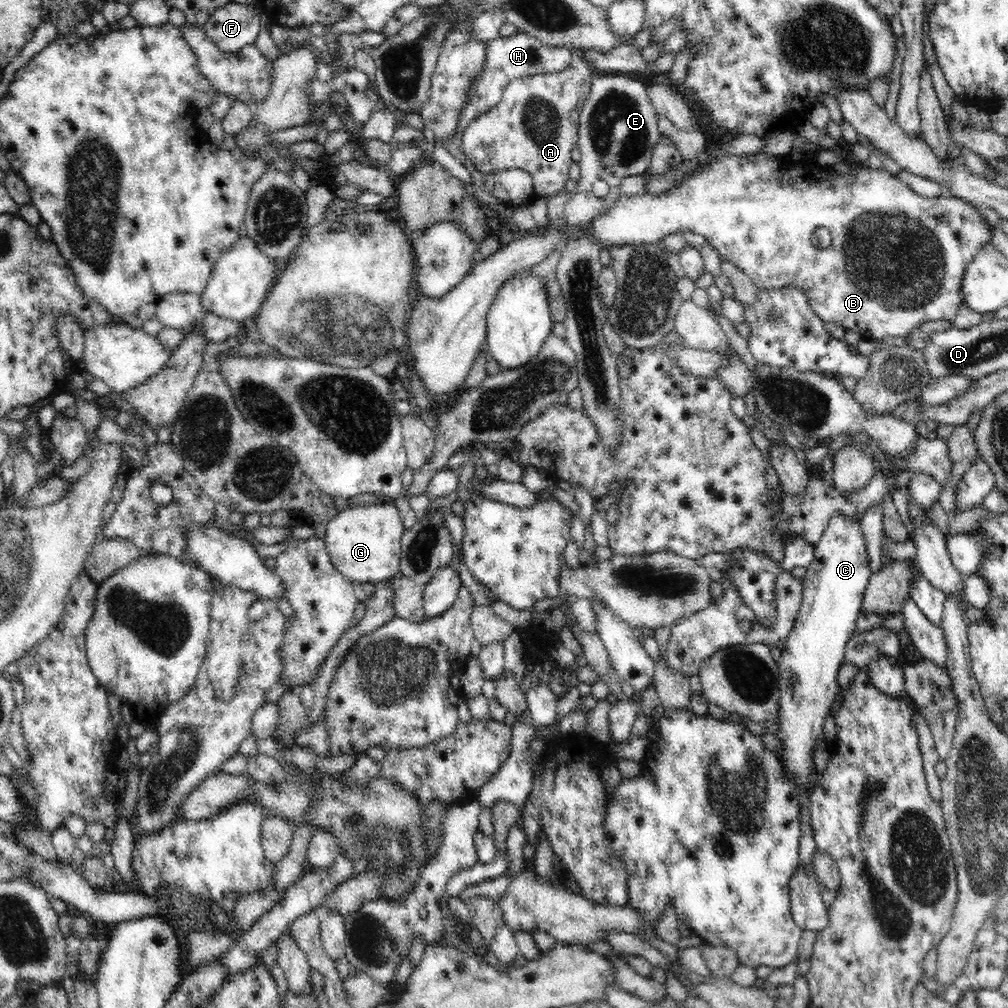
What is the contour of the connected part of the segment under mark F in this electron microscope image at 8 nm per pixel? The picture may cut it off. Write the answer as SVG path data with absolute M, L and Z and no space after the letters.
M230 2L226 6L214 10L201 27L222 53L237 53L245 45L255 44L259 32L262 30L260 10L261 8L255 2L251 5Z

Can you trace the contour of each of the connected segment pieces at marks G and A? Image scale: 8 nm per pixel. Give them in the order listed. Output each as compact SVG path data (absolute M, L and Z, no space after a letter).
M394 503L348 506L327 524L326 550L332 565L349 581L379 583L398 575L401 541L406 530Z
M574 49L568 68L554 74L533 74L514 79L504 90L500 102L487 113L475 118L464 130L462 150L483 173L519 169L528 172L533 180L533 195L549 200L564 191L572 159L572 149L578 140L579 116L590 90L594 69L583 60L581 52Z

